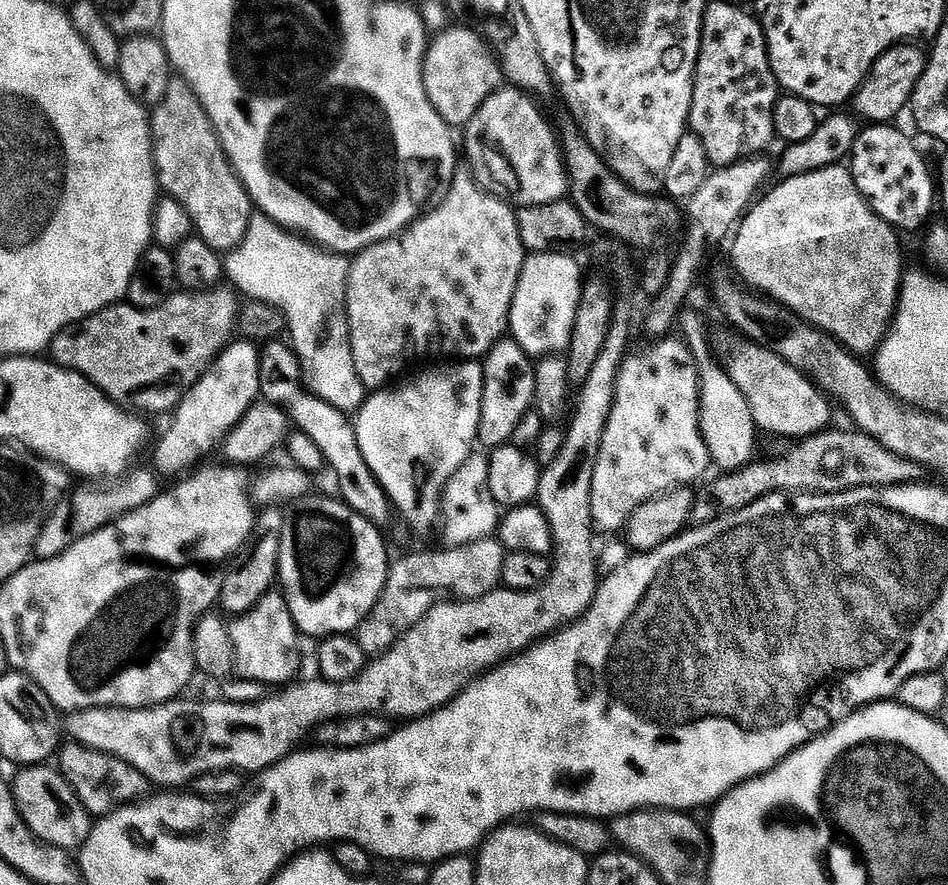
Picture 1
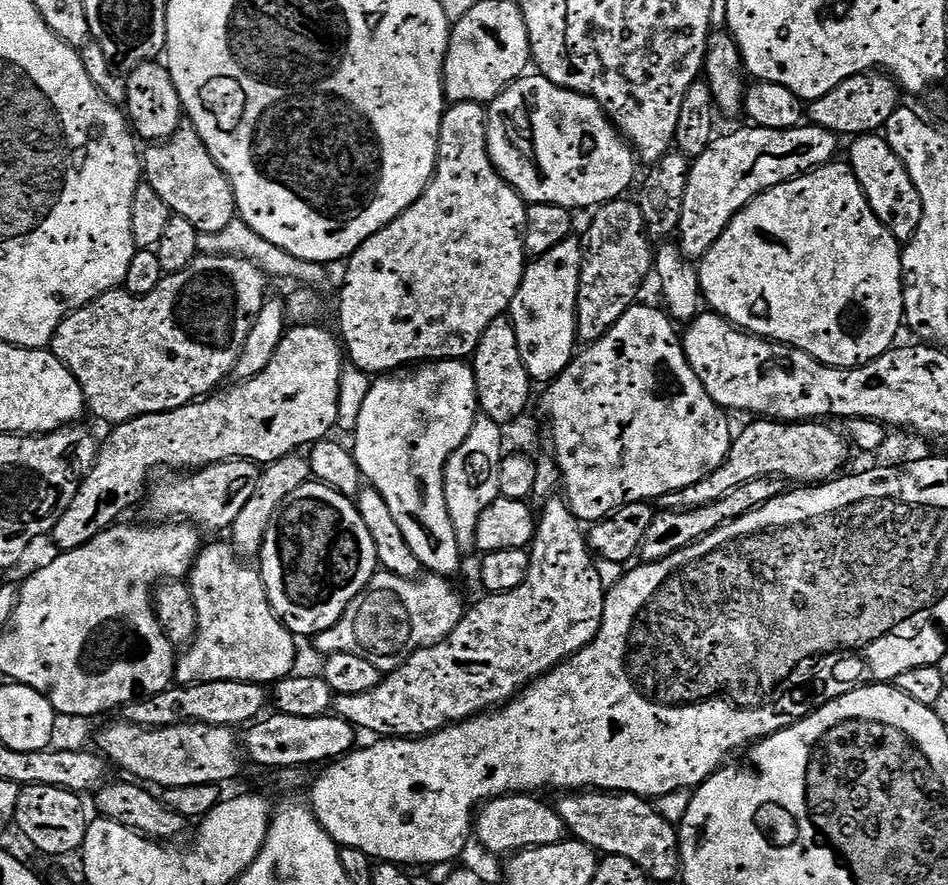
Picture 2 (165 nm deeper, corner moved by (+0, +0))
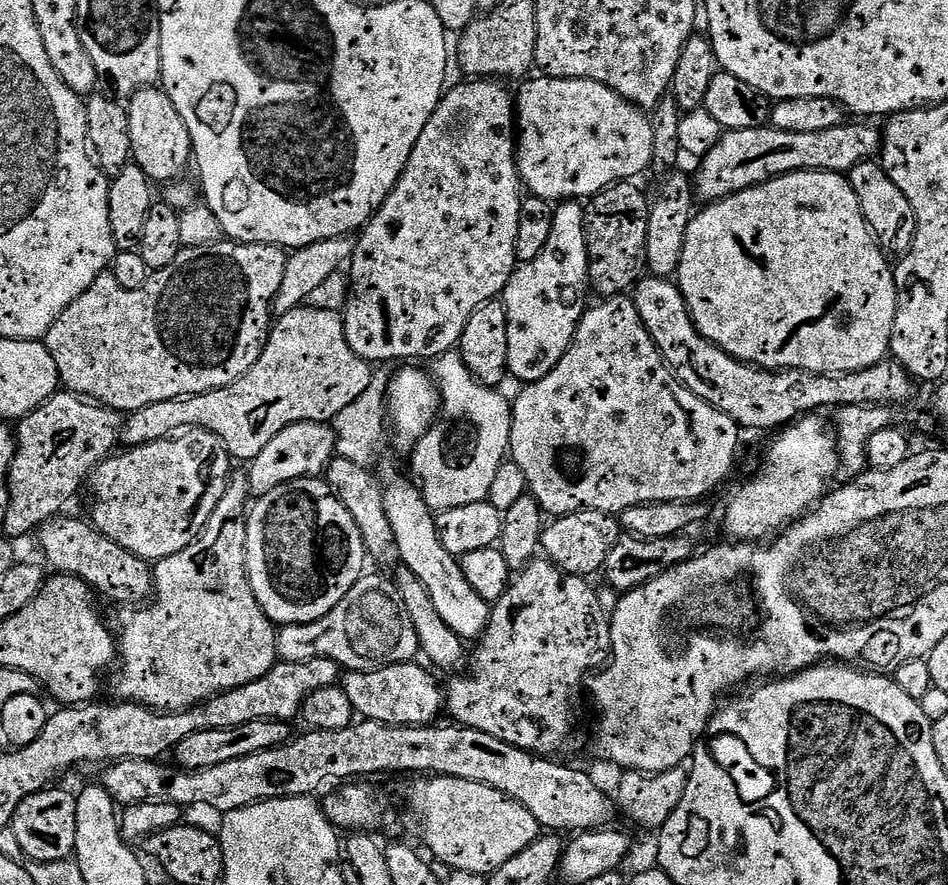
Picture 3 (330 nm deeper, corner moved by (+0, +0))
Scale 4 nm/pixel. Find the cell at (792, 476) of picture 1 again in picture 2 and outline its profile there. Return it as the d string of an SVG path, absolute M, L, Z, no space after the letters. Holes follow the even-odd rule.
M780 478L751 480L734 490L730 490L730 494L718 498L718 502L710 502L706 506L688 508L684 512L657 511L640 543L639 559L643 563L653 564L662 558L670 558L670 554L690 546L695 540L701 540L706 534L726 526L730 520L737 520L740 516L746 515L747 512L752 512L755 508L760 508L766 502L773 500L774 497L781 495L786 488L786 484L784 484L785 481Z

